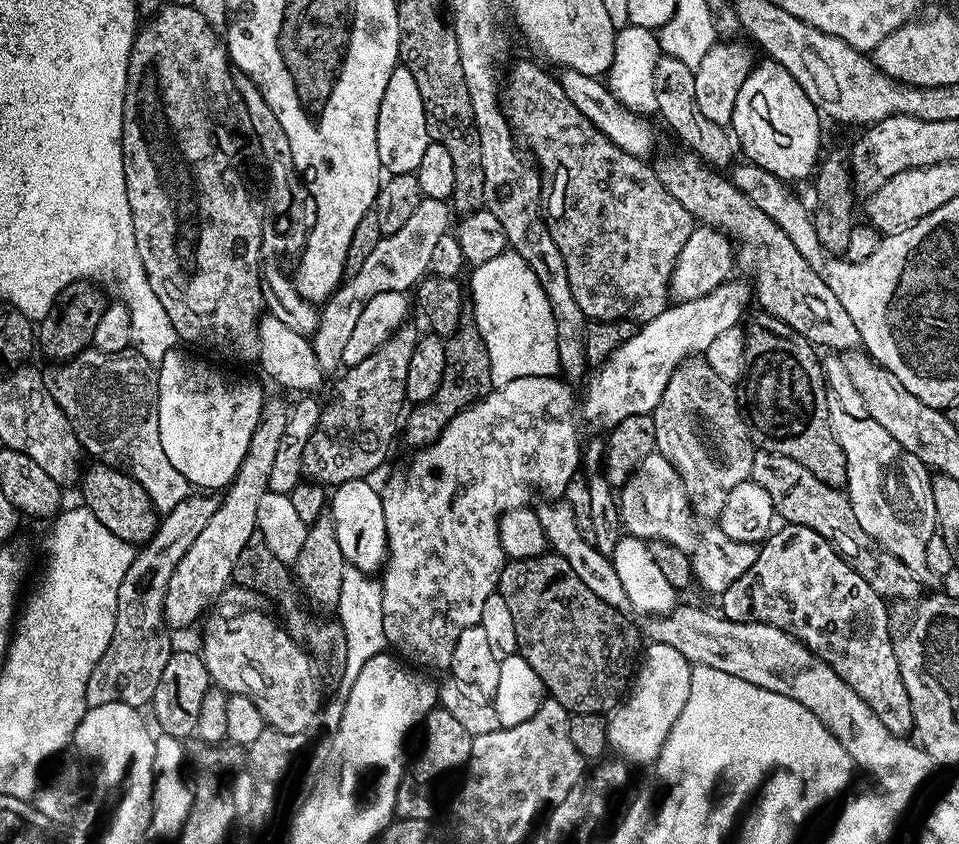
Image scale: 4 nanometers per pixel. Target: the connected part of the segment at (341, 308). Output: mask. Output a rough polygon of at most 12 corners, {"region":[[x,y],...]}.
{"region":[[420,199],[402,230],[381,236],[358,274],[323,301],[310,337],[321,373],[374,294],[424,279],[448,200]]}

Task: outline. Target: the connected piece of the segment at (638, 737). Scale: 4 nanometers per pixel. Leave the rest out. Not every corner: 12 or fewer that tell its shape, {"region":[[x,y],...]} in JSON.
{"region":[[643,647],[607,745],[634,766],[660,756],[687,695],[691,664]]}

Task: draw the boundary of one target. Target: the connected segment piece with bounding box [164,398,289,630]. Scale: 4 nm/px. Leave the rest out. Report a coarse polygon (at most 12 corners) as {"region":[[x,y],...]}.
{"region":[[265,399],[246,458],[166,586],[164,623],[190,627],[258,532],[286,430]]}

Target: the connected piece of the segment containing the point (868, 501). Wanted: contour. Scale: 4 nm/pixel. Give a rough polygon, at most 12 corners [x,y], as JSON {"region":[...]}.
{"region":[[833,407],[858,526],[917,578],[938,532],[929,469]]}

